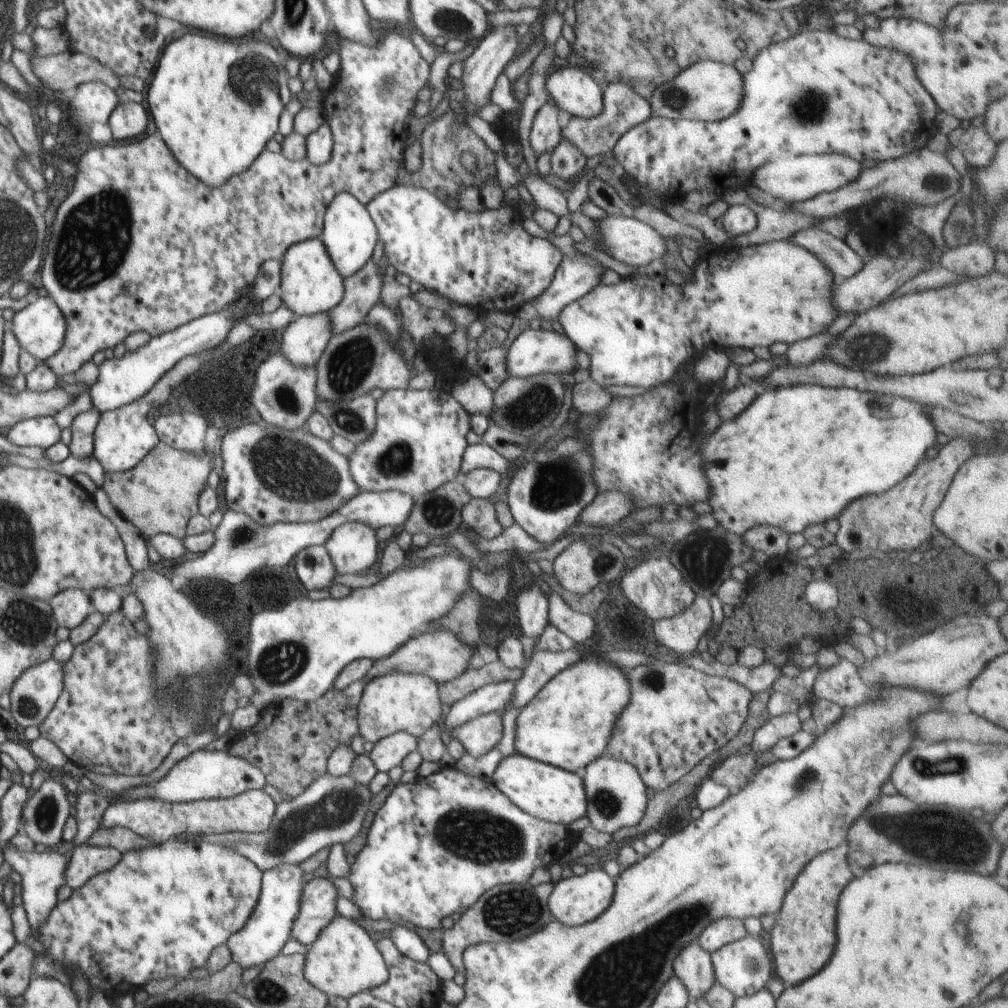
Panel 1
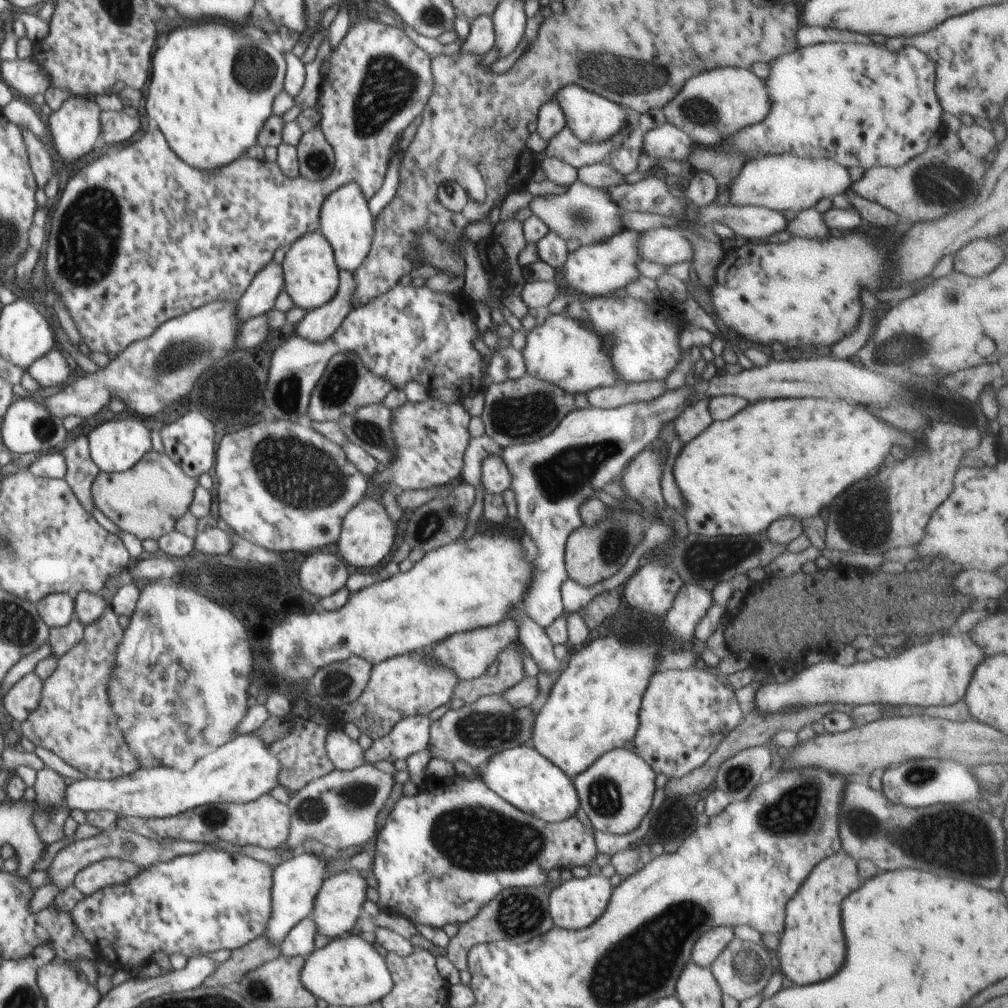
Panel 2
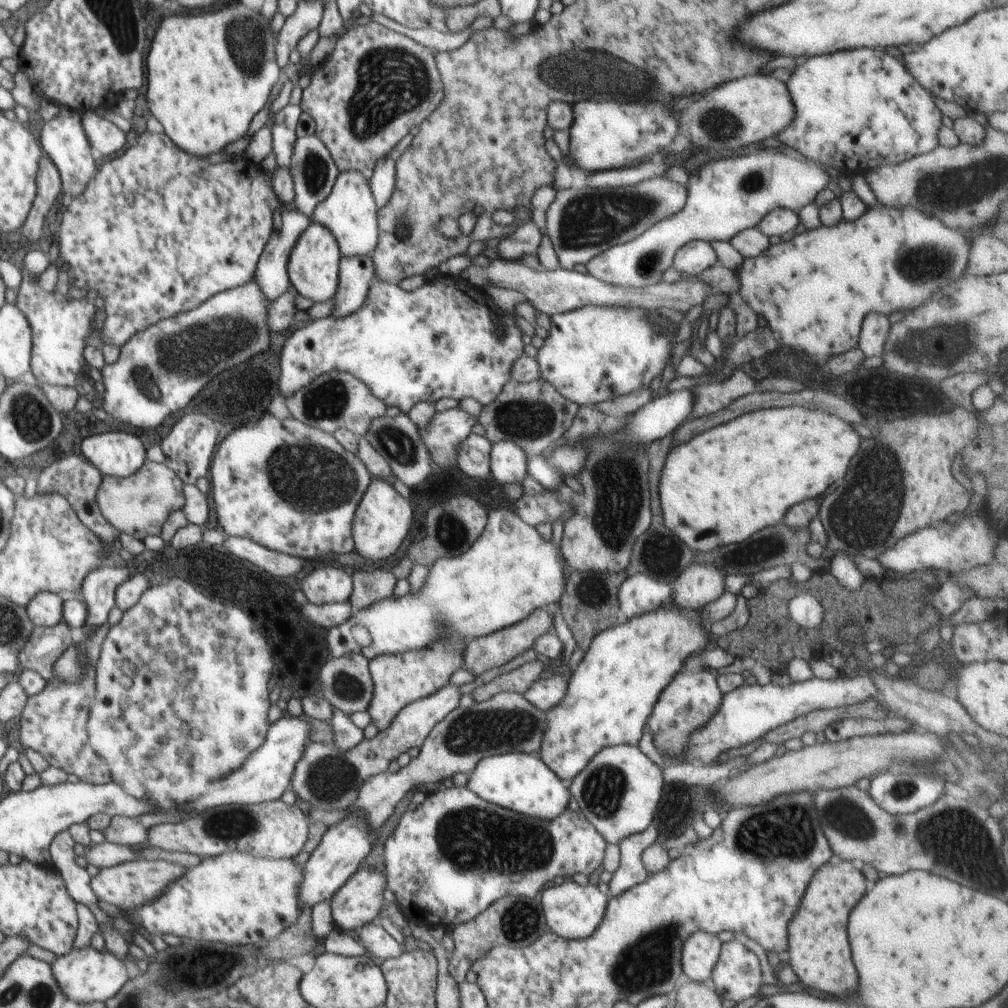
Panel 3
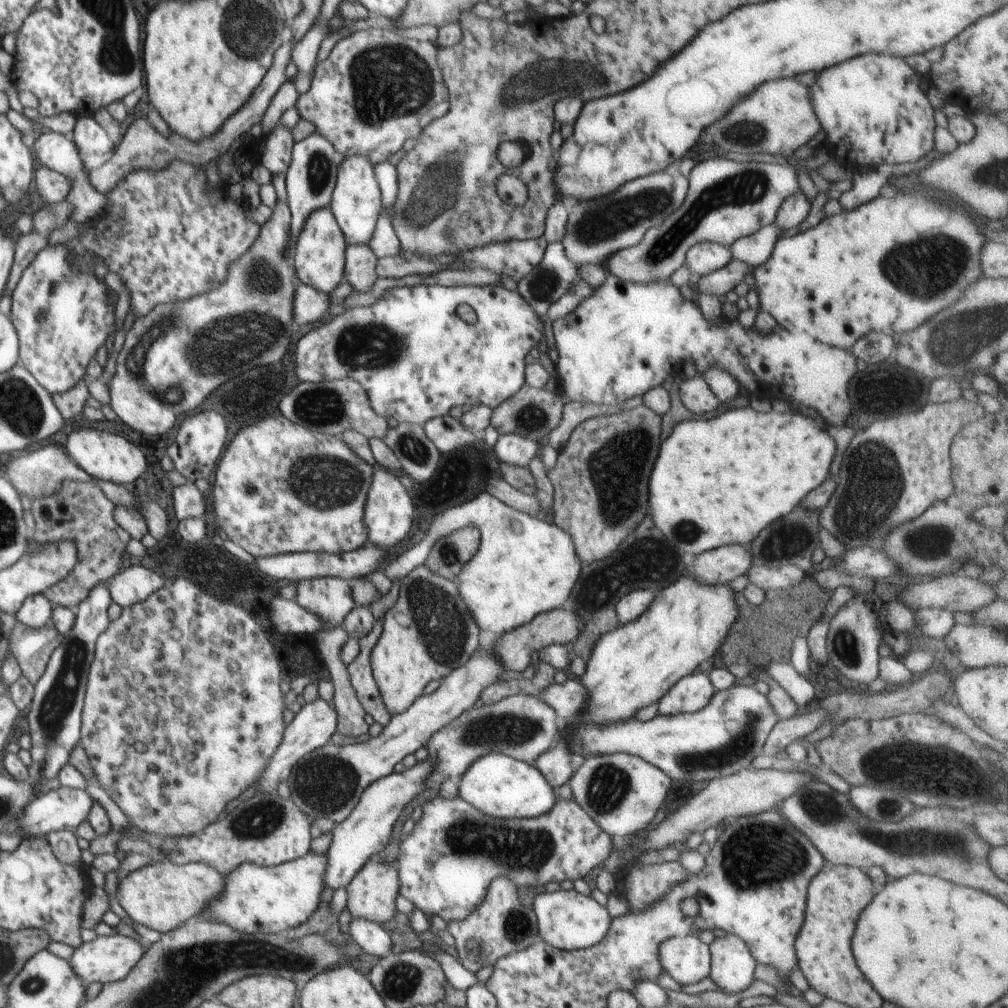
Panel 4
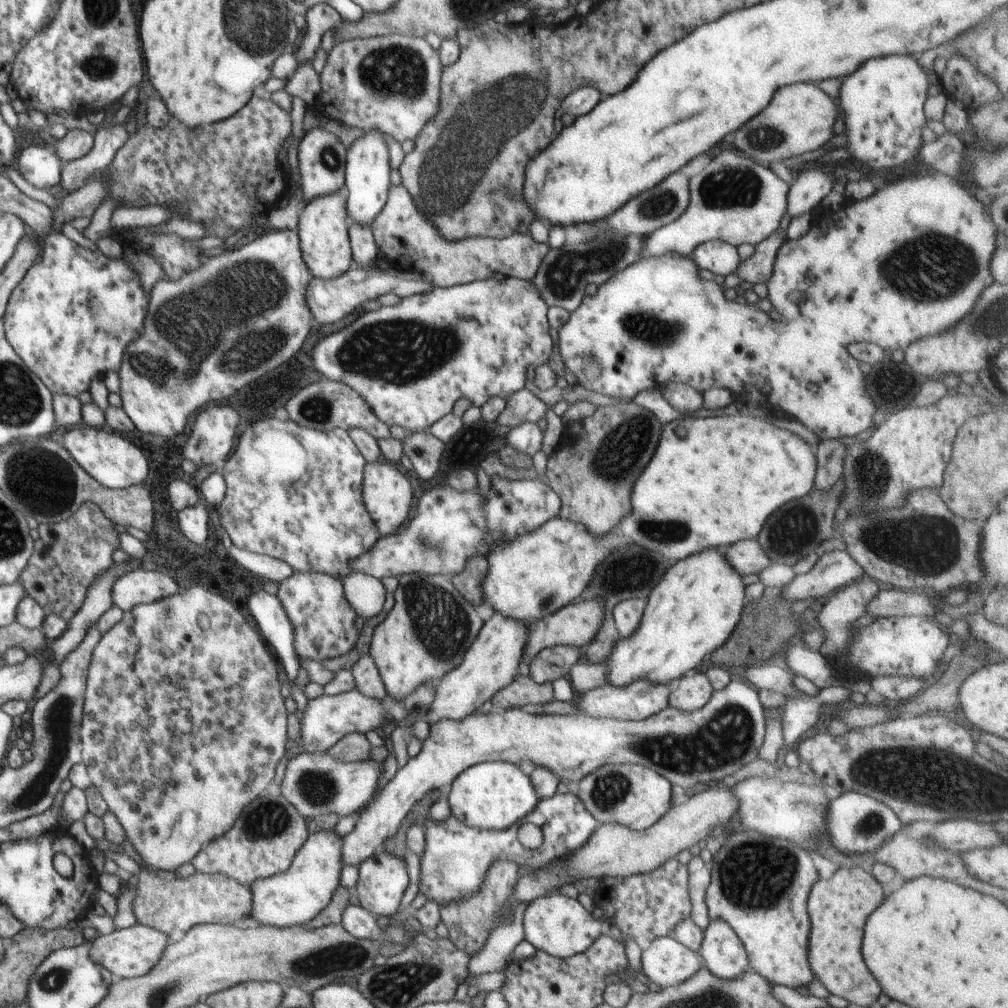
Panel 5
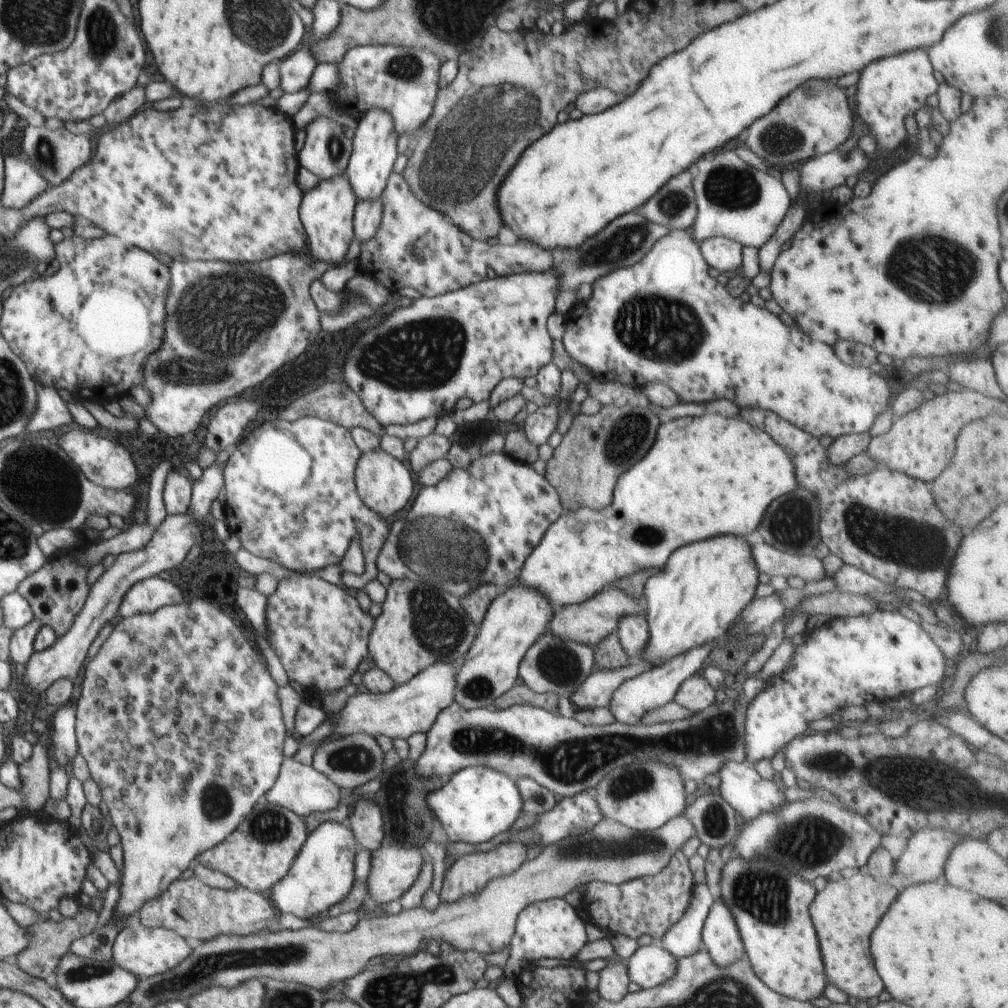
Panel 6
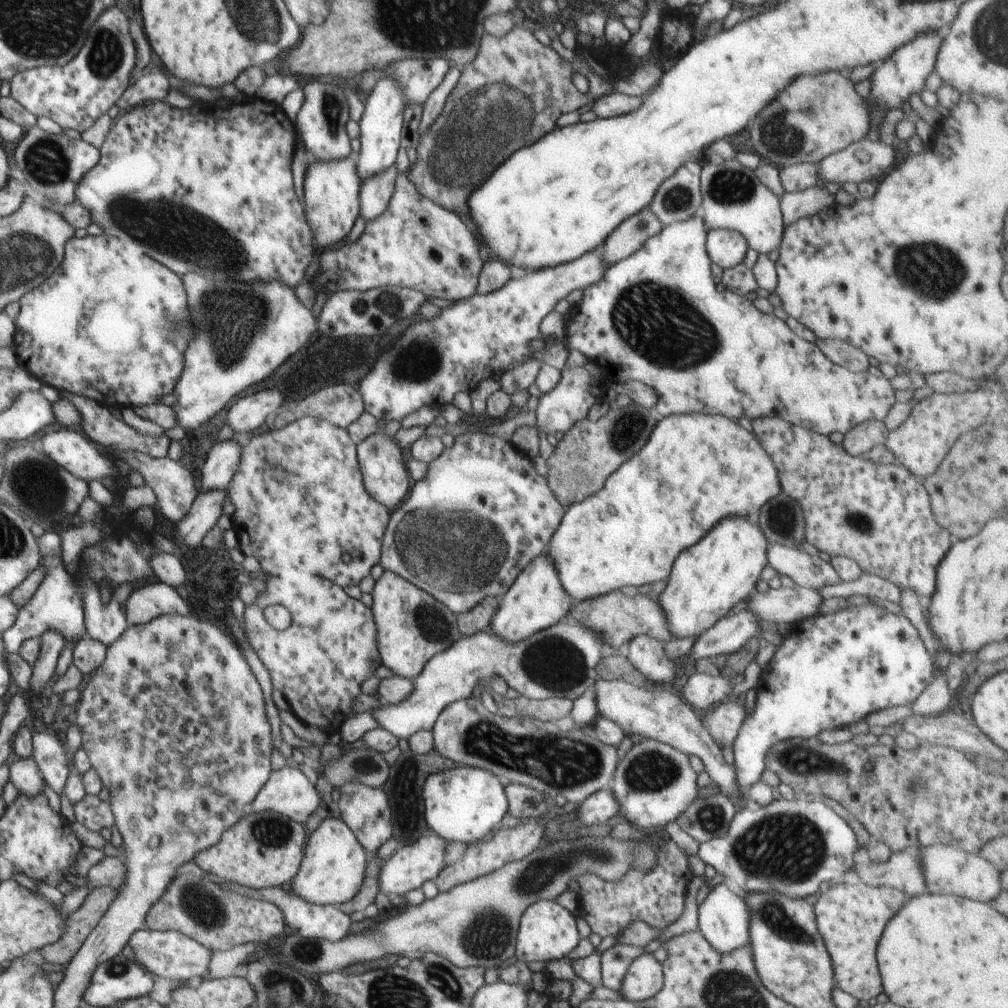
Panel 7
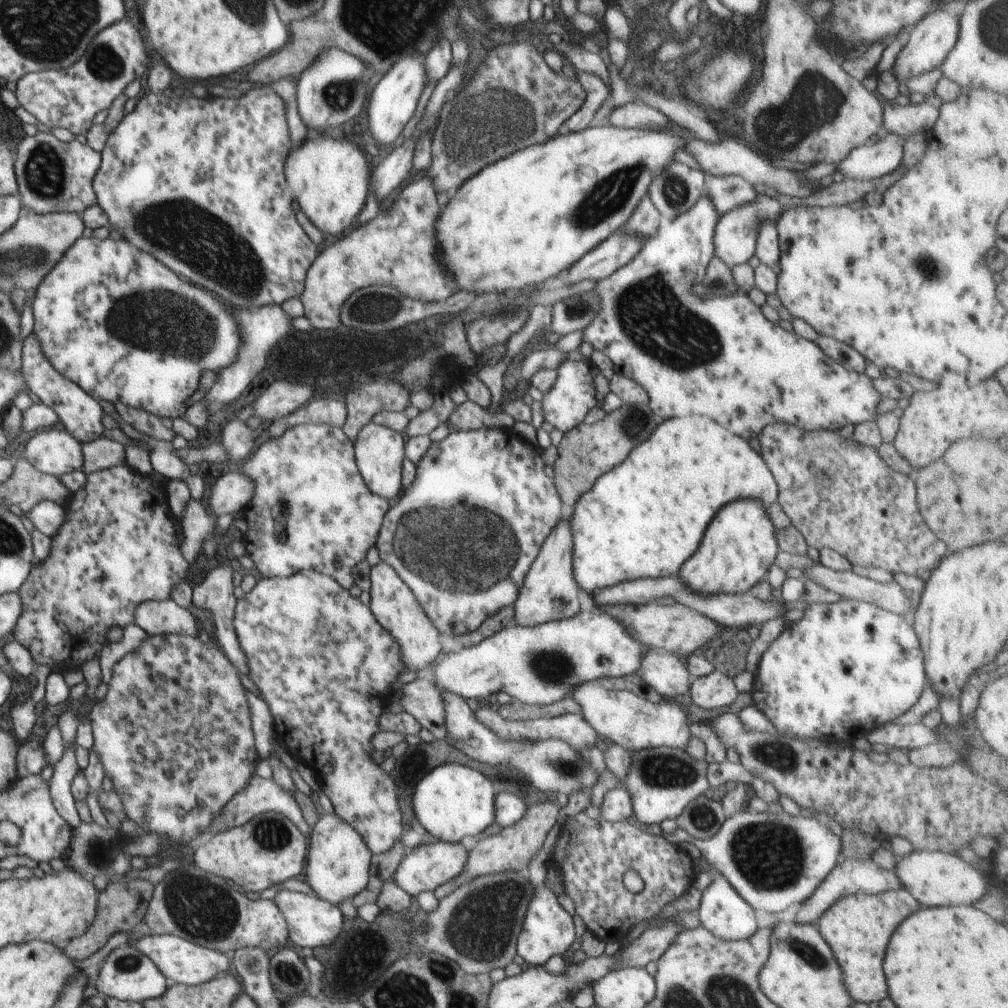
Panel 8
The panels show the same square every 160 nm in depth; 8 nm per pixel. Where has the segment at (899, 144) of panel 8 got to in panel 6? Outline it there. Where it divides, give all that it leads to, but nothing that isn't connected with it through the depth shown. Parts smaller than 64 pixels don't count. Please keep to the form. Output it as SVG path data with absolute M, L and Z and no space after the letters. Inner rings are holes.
M858 146L848 152L832 152L808 159L801 170L801 189L804 192L832 190L843 185L848 176L857 176L868 168L868 158Z

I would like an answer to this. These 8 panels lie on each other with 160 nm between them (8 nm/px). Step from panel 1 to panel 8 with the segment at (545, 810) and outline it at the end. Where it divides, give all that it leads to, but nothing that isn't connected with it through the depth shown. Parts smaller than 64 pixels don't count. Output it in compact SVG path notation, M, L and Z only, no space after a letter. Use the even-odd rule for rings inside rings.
M448 763L430 770L416 784L412 804L416 820L439 841L460 843L466 836L477 837L495 822L495 794L492 781L470 765Z

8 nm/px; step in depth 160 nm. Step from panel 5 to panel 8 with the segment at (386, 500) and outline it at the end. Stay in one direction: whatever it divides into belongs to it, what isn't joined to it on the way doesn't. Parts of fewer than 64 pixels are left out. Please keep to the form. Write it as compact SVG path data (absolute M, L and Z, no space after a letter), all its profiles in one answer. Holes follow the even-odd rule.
M371 421L358 432L358 438L353 444L356 463L368 489L388 501L398 496L402 488L402 470L405 458L405 443L401 434L386 426L378 426Z

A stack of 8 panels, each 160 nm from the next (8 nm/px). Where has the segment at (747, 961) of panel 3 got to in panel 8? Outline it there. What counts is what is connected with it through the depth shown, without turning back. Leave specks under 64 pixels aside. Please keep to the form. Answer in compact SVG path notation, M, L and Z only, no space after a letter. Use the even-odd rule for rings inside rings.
M713 873L712 877L712 884L702 892L702 901L697 910L700 925L706 928L712 936L726 940L726 942L749 938L759 929L755 910L738 894L724 876Z

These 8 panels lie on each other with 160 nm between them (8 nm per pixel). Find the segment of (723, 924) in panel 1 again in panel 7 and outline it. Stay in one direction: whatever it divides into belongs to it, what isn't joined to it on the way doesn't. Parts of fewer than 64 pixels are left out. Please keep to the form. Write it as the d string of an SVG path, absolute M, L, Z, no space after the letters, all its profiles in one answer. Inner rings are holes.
M651 951L642 953L636 960L631 962L629 969L622 979L619 992L625 1001L642 1002L652 998L660 992L664 982L664 966L656 961Z

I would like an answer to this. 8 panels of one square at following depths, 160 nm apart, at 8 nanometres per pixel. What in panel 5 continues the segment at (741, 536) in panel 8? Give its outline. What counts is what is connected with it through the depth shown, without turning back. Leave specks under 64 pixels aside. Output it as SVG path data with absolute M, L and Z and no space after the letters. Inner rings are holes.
M714 547L671 564L647 596L643 617L636 632L628 638L621 638L607 659L609 684L621 687L637 680L675 684L682 675L707 661L709 654L728 640L740 620L746 604L742 577L727 561L724 550Z

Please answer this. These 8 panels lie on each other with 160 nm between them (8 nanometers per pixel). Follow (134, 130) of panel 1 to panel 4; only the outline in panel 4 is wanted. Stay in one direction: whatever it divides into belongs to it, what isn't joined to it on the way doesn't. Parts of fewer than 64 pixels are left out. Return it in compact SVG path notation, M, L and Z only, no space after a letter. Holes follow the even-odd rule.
M91 114L78 116L73 132L70 134L73 143L79 150L79 155L84 154L106 154L113 150L113 143L110 141L104 128L94 121Z

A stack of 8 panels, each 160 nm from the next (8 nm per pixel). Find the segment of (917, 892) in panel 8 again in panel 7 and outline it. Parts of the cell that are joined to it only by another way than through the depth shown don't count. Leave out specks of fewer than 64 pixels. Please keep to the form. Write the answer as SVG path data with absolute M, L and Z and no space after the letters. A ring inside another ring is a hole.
M938 845L920 849L919 859L928 893L956 895L980 902L990 902L1000 894L1001 874L979 853L968 853L953 845Z

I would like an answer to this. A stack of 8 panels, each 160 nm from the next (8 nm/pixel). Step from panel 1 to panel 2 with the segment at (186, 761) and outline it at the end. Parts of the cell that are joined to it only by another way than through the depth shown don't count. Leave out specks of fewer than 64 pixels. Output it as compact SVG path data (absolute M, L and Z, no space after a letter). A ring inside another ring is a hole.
M248 733L238 735L234 740L215 748L212 754L199 758L196 765L190 770L176 771L170 767L154 767L153 769L136 769L132 774L121 776L114 780L103 781L100 779L71 780L66 785L63 804L69 812L72 810L110 811L115 812L118 818L131 817L142 819L163 819L173 817L177 814L191 811L202 805L213 805L220 803L244 804L255 801L262 795L268 795L272 788L280 784L281 764L279 758L271 751L261 737Z

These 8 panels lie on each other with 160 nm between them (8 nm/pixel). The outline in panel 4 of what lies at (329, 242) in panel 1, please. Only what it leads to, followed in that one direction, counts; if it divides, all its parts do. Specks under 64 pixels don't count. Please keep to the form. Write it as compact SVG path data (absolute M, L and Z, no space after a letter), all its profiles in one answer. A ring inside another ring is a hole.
M356 153L345 157L337 170L337 181L329 207L344 233L347 244L368 245L375 231L378 217L383 208L381 188L375 173L375 166L367 156Z

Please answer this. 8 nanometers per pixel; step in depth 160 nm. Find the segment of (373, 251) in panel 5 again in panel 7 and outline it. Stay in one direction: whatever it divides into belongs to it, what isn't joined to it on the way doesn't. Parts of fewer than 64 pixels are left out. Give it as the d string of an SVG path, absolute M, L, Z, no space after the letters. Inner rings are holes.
M394 164L363 180L359 192L359 212L366 222L380 216L388 208L399 174Z

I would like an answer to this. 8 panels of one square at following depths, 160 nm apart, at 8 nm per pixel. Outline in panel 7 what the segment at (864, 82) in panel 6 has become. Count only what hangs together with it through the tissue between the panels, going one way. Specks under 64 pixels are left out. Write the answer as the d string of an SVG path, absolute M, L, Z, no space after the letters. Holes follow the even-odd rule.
M926 31L917 34L910 42L897 48L870 77L872 80L871 93L878 104L889 110L889 108L900 106L901 102L908 101L912 94L920 94L925 90L926 79L935 70L937 54L942 44L943 39L938 31Z

